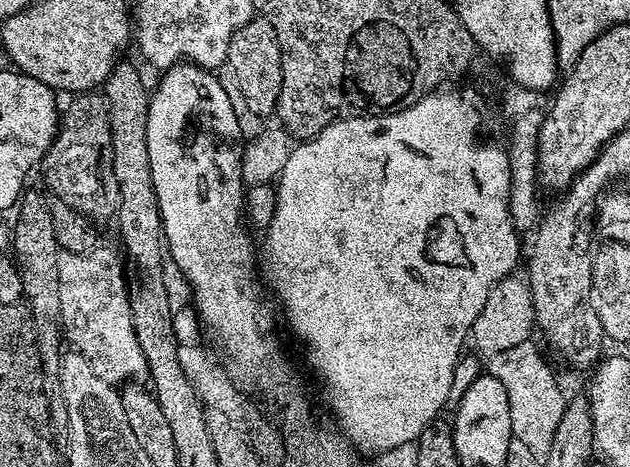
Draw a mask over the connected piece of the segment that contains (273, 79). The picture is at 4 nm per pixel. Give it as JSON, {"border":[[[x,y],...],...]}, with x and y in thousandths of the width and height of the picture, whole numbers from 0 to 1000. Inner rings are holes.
{"border":[[[405,36],[368,79],[359,116],[363,158],[378,173],[384,221],[403,246],[433,248],[441,233],[448,180],[448,107],[435,56],[422,41]]]}

